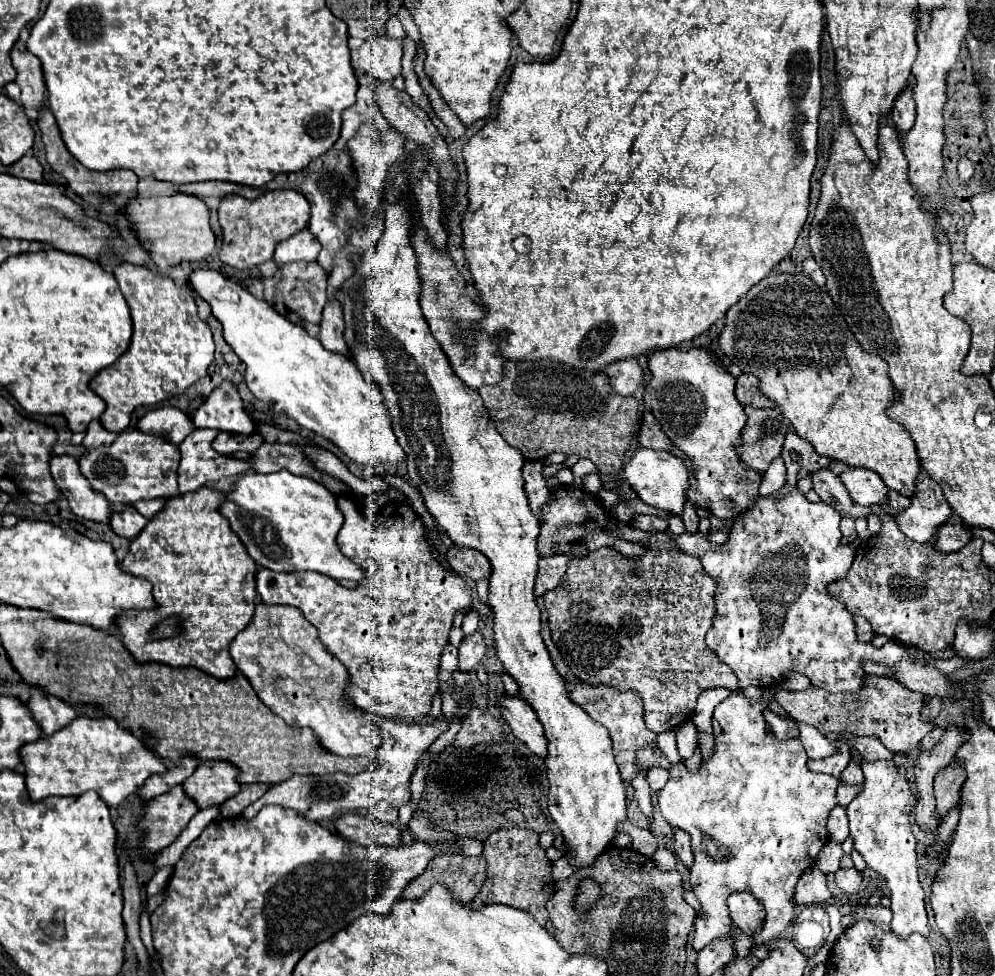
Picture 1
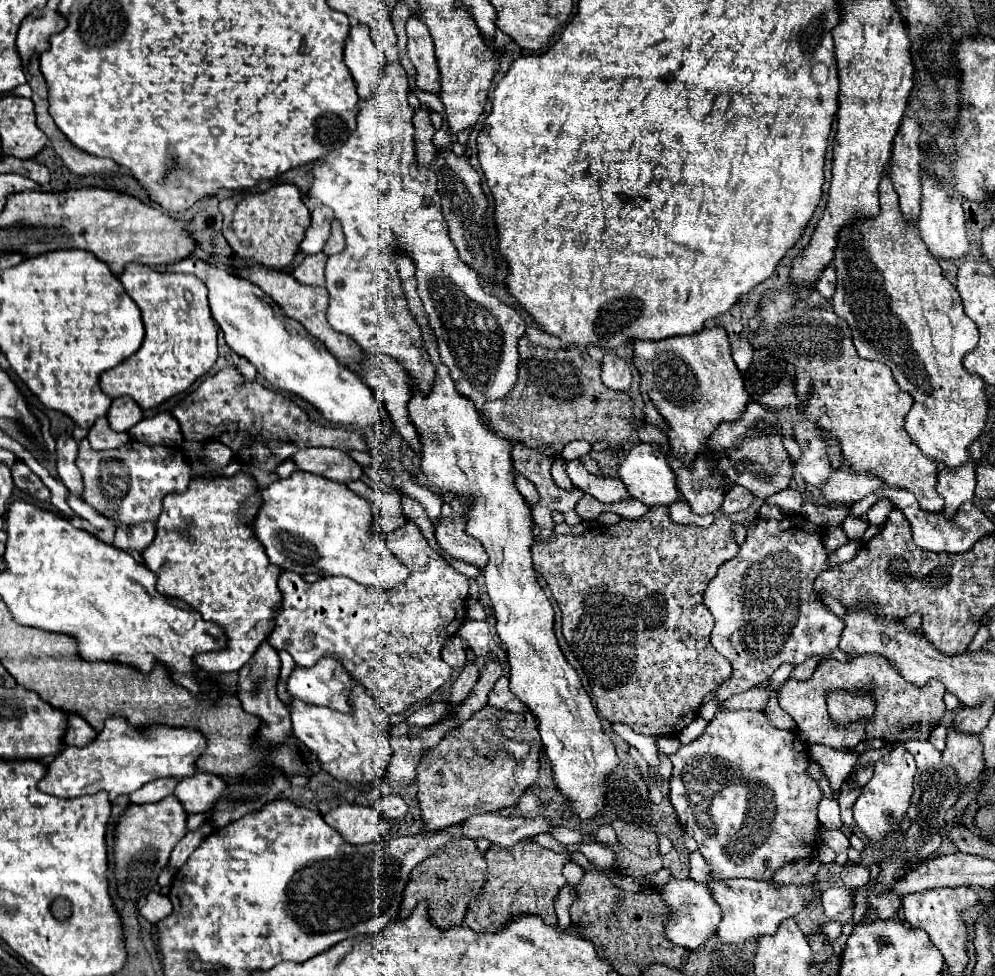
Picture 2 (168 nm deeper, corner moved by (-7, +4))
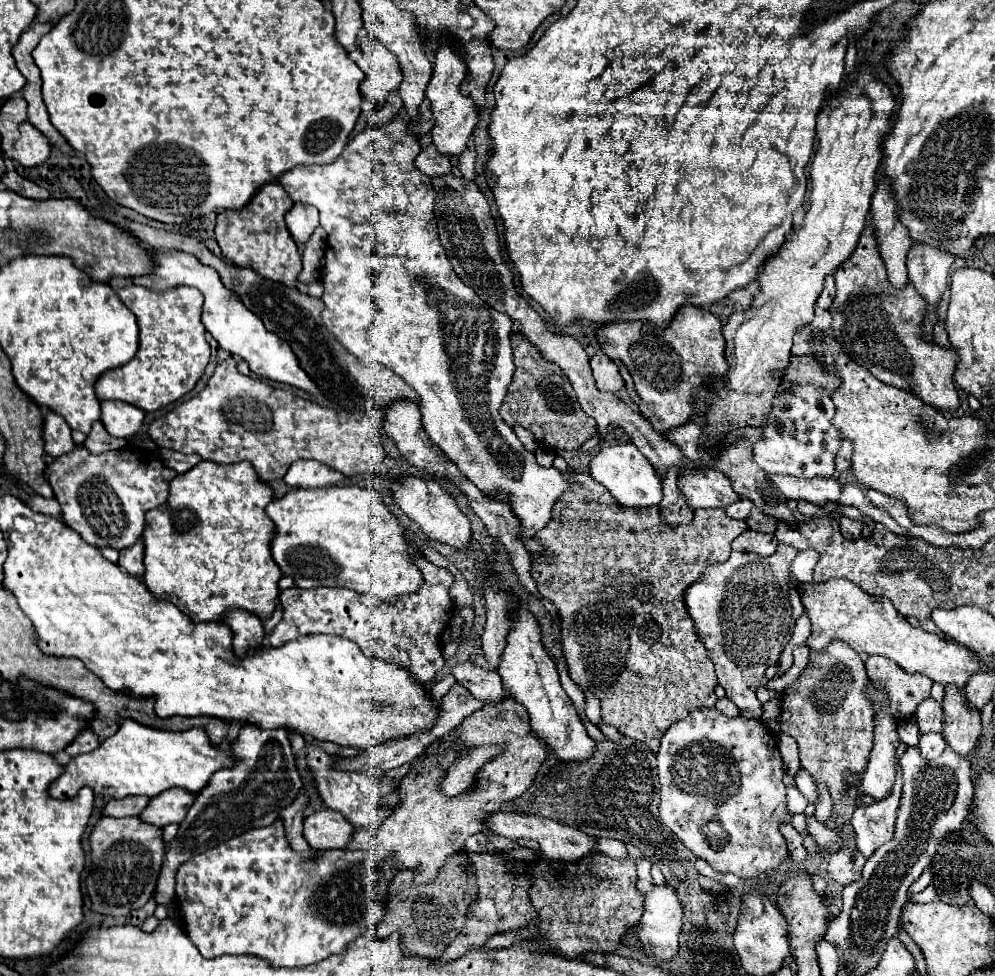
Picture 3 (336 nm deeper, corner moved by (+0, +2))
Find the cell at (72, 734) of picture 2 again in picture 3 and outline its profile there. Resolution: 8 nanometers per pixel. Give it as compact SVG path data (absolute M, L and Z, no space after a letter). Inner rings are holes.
M88 728L88 730L82 730L80 736L76 736L76 740L66 748L66 754L70 756L78 756L78 754L84 754L84 752L92 752L96 750L100 744L98 736Z

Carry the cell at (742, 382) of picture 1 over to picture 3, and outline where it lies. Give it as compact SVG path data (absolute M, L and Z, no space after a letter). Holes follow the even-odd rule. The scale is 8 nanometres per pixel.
M792 356L790 364L784 372L788 382L796 382L798 386L804 382L816 382L816 386L824 386L824 390L828 390L830 394L840 386L840 378L832 372L826 372L818 358L810 356Z

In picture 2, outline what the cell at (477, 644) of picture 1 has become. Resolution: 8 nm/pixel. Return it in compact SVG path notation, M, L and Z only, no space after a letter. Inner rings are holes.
M467 660L467 662L463 664L463 670L461 670L459 678L457 678L455 684L453 684L451 698L449 698L449 708L455 706L455 704L459 704L461 700L467 698L467 694L469 694L471 688L475 686L477 678L479 678L479 668L477 668L471 660Z

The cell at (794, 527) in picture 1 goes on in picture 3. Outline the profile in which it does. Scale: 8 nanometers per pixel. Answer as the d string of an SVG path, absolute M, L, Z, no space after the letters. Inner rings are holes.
M778 544L778 552L774 556L760 556L754 552L732 550L726 562L706 566L700 578L692 582L684 592L686 610L694 620L698 640L704 642L706 654L714 662L718 684L726 690L726 696L742 710L746 718L762 716L762 704L750 690L750 684L764 678L764 670L778 660L782 640L788 636L790 630L792 606L788 602L788 578L790 578L790 564L796 554L798 550L786 544Z

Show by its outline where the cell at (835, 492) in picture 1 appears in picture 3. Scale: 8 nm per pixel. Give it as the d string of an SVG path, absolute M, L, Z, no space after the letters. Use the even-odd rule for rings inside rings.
M814 384L782 386L778 400L766 416L766 424L760 426L762 440L752 448L756 464L766 474L788 474L796 478L832 478L834 458L842 446L840 432L832 426L834 402L828 392Z

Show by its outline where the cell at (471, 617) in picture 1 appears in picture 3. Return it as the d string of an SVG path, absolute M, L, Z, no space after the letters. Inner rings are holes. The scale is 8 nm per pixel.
M416 558L424 584L416 594L400 596L396 604L380 602L368 594L356 594L348 588L288 588L280 594L284 608L282 620L274 626L268 642L282 646L298 636L308 634L334 634L356 642L366 656L380 658L398 666L410 668L420 684L428 684L444 666L440 650L440 634L446 630L452 618L452 600L448 596L452 574L446 568L438 568L426 558Z

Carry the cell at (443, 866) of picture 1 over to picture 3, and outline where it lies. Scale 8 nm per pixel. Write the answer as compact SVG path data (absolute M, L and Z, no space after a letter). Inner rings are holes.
M460 850L452 854L440 868L434 882L428 886L410 886L412 870L398 872L388 890L388 900L384 904L384 916L376 924L376 938L388 938L392 932L400 934L402 952L420 958L440 958L446 946L460 934L466 924L466 914L470 904L478 898L476 876L468 852Z

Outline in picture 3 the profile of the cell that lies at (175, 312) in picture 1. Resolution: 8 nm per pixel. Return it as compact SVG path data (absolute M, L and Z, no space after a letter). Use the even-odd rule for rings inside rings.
M130 284L120 288L118 296L138 318L140 348L128 364L108 370L98 378L96 396L98 400L112 400L102 402L104 428L110 434L116 434L116 438L130 438L138 434L146 412L156 412L170 406L184 394L192 392L210 362L210 346L204 336L206 330L200 322L202 294L196 288L178 286L156 294L144 290L142 286Z

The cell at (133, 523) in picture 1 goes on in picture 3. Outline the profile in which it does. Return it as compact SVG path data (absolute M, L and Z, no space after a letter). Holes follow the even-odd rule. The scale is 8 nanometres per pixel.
M136 542L136 546L130 546L130 548L124 548L120 552L120 568L124 568L130 576L136 576L140 578L144 574L144 564L142 564L142 556L144 556L144 544L142 542Z

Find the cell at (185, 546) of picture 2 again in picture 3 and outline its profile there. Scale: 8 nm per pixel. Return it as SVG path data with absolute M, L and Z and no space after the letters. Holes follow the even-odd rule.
M200 462L170 484L168 502L146 514L144 538L144 584L160 600L172 602L194 622L218 622L228 608L244 608L262 620L270 618L278 596L278 580L282 572L272 560L270 542L274 538L274 522L266 514L274 492L264 484L248 462L216 464Z

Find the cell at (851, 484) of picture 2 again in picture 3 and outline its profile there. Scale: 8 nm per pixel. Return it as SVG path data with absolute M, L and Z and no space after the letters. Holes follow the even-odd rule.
M772 474L768 476L768 482L774 484L788 500L806 500L818 506L824 506L826 502L836 502L836 498L840 496L840 488L842 488L832 478L804 480L804 478Z

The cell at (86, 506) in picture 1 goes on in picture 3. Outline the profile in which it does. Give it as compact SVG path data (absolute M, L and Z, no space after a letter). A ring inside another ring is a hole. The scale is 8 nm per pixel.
M52 410L44 412L42 434L44 434L44 450L52 458L62 456L76 446L70 438L70 426L64 422L64 418L60 418L60 414L56 414Z

